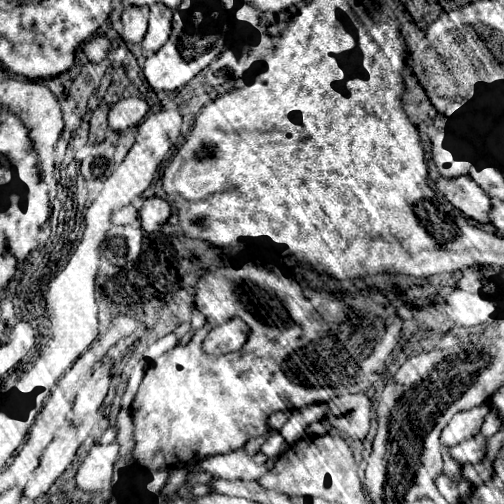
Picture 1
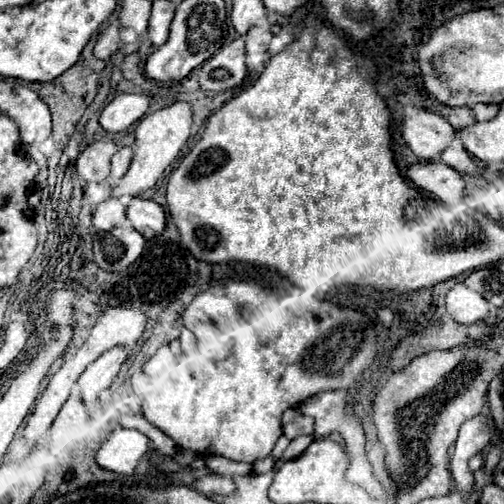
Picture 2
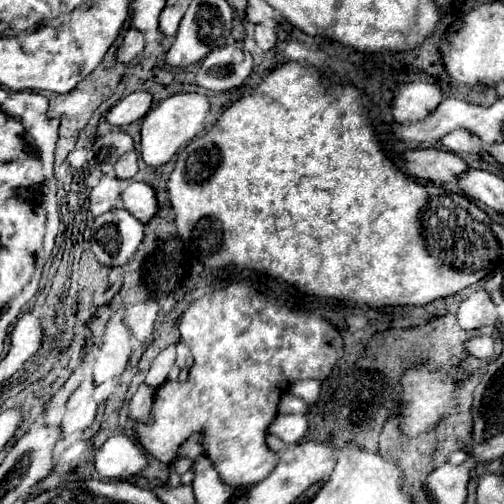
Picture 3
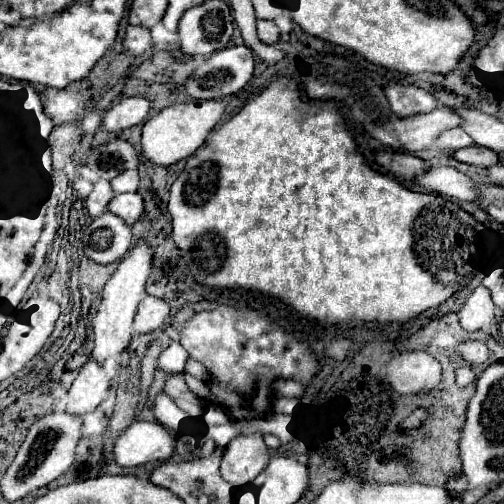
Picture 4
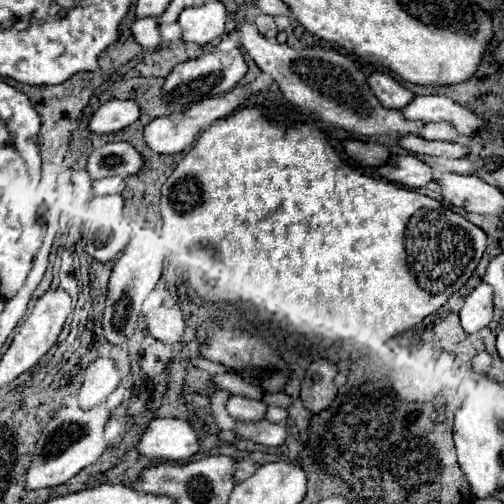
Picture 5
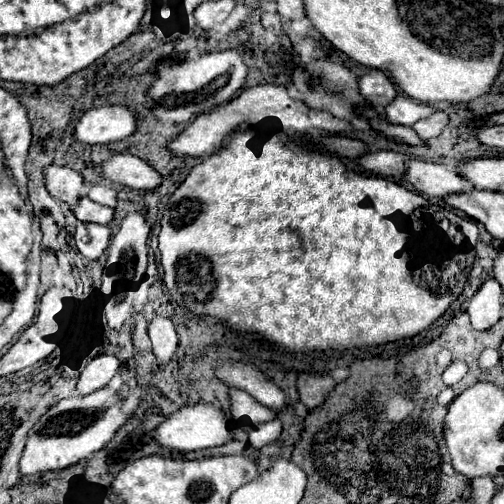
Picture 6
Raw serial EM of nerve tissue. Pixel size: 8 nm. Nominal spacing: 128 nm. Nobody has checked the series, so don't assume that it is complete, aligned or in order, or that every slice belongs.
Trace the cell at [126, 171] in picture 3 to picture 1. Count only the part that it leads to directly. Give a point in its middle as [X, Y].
[123, 146]

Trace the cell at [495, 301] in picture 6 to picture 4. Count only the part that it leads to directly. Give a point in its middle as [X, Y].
[478, 314]

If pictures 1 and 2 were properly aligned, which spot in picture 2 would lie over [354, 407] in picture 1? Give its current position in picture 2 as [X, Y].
[359, 404]

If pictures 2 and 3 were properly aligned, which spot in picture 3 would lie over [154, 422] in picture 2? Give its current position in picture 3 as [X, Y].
[139, 435]

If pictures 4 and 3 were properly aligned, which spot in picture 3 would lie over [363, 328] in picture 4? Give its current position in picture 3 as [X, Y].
[361, 321]

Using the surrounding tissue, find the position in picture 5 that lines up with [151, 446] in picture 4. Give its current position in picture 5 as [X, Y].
[157, 448]

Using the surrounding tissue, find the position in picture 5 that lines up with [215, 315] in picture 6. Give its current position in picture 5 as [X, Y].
[233, 321]

